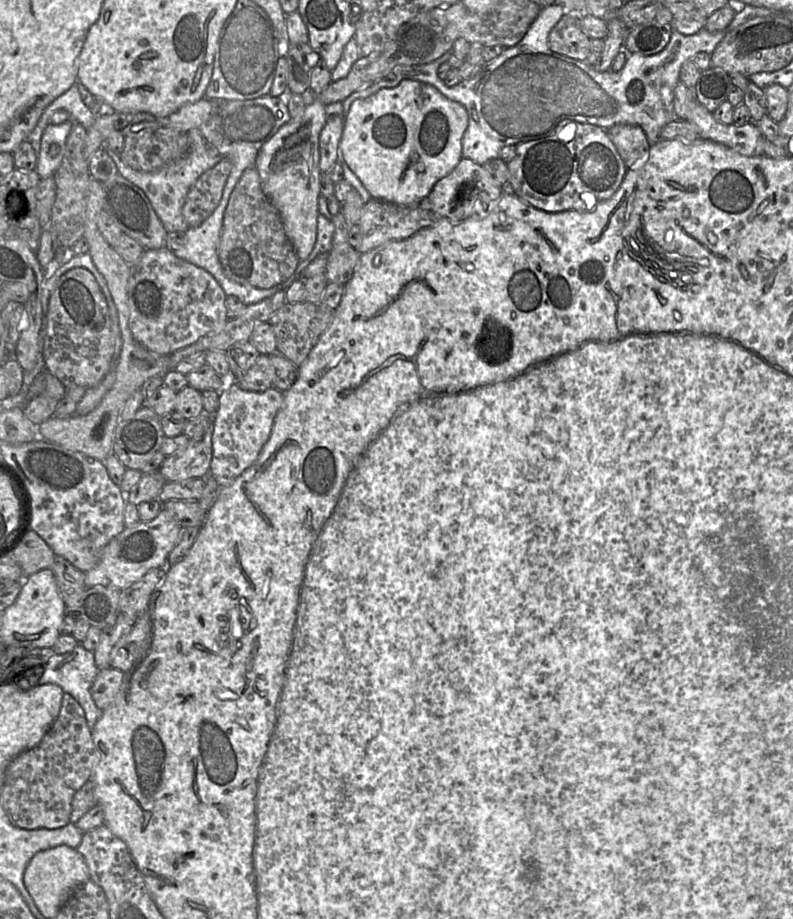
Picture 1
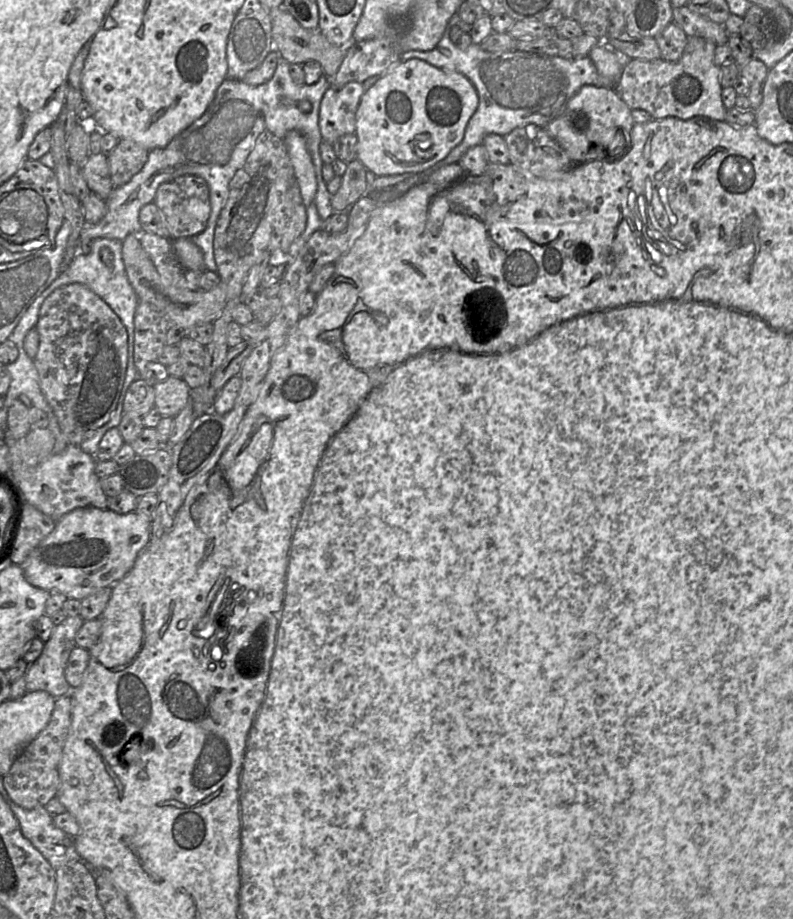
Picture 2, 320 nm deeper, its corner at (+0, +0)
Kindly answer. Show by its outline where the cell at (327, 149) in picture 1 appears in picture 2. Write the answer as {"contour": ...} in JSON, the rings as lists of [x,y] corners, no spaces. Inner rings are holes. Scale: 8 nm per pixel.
{"contour":[[[349,82],[343,87],[330,87],[323,96],[320,106],[319,125],[322,139],[333,144],[338,138],[356,131],[356,116],[363,94],[362,83]]]}

